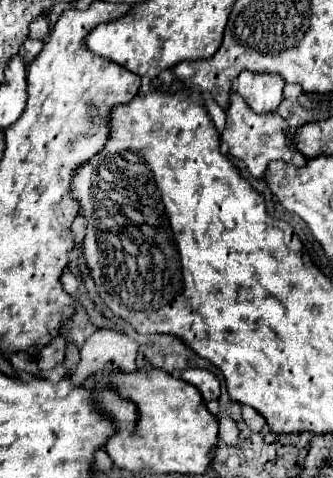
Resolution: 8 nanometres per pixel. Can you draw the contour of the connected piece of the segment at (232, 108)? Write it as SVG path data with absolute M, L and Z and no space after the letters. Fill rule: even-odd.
M231 91L231 103L229 103L225 115L227 115L227 121L225 121L225 129L221 133L221 141L227 143L229 153L233 157L241 159L247 165L247 169L253 177L261 179L265 175L265 167L269 165L269 161L275 161L275 159L289 161L295 167L301 167L307 163L307 159L293 147L293 133L281 115L251 111L251 107L235 91Z

